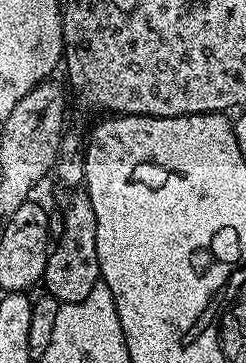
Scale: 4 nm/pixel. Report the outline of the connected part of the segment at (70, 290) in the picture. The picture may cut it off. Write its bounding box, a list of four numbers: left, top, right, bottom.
[43,192,101,304]

